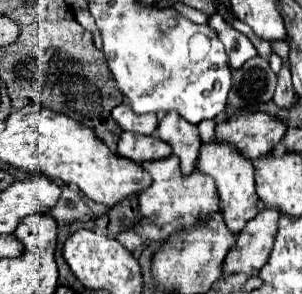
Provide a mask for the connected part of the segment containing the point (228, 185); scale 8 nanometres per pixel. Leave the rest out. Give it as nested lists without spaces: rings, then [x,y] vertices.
[[[211,142],[211,144],[203,144],[201,146],[199,160],[197,160],[197,170],[201,174],[209,174],[215,180],[217,194],[221,198],[223,220],[225,220],[229,232],[239,236],[241,230],[245,228],[245,224],[251,218],[257,216],[257,202],[259,202],[259,198],[257,198],[253,164],[247,162],[247,158],[241,158],[241,154],[237,154],[231,146],[225,146],[221,142]]]

